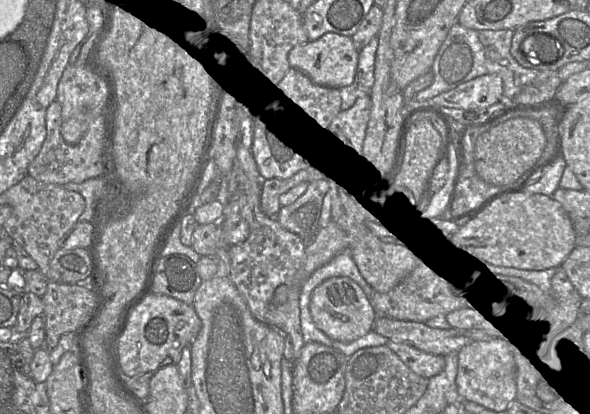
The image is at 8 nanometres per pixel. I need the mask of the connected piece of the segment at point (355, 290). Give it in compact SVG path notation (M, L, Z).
M347 276L329 278L316 287L311 296L310 310L317 327L343 343L355 341L374 330L377 318L377 312L362 287Z

